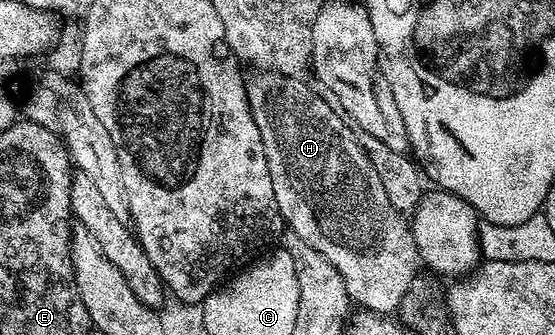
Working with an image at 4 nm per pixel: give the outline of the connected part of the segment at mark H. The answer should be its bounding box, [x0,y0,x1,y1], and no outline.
[244,71,421,316]

